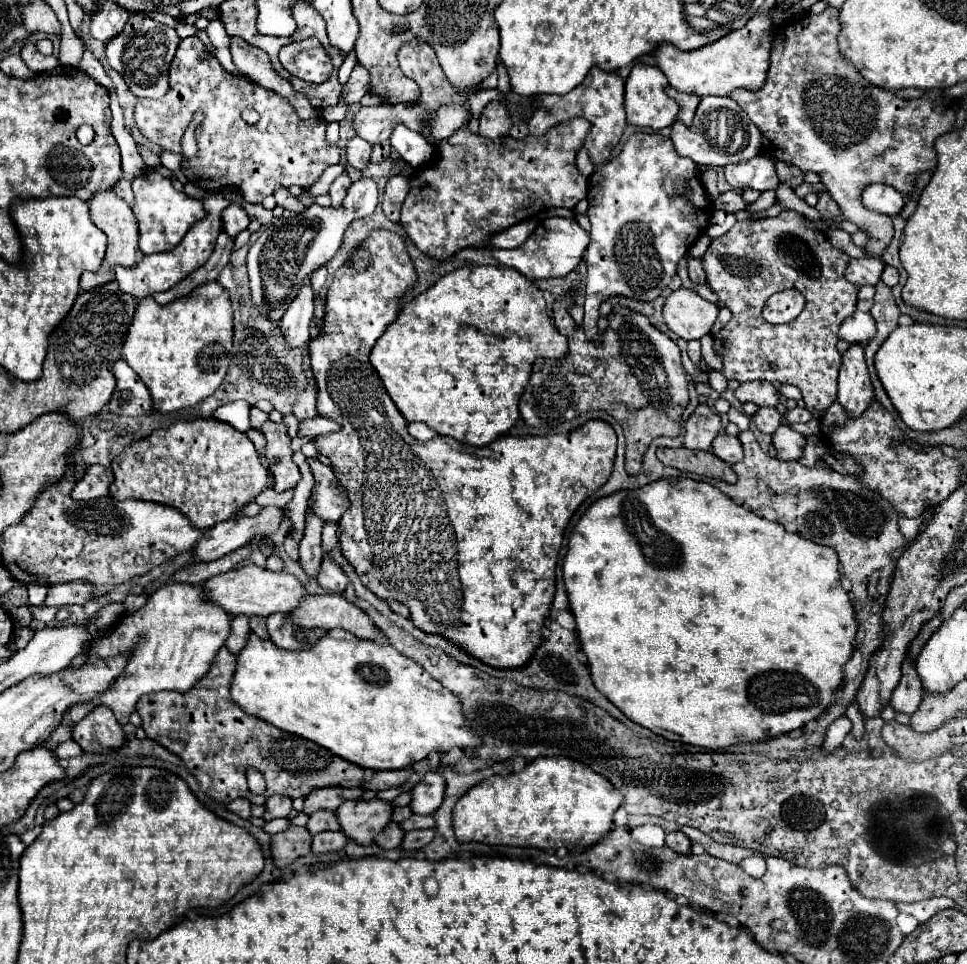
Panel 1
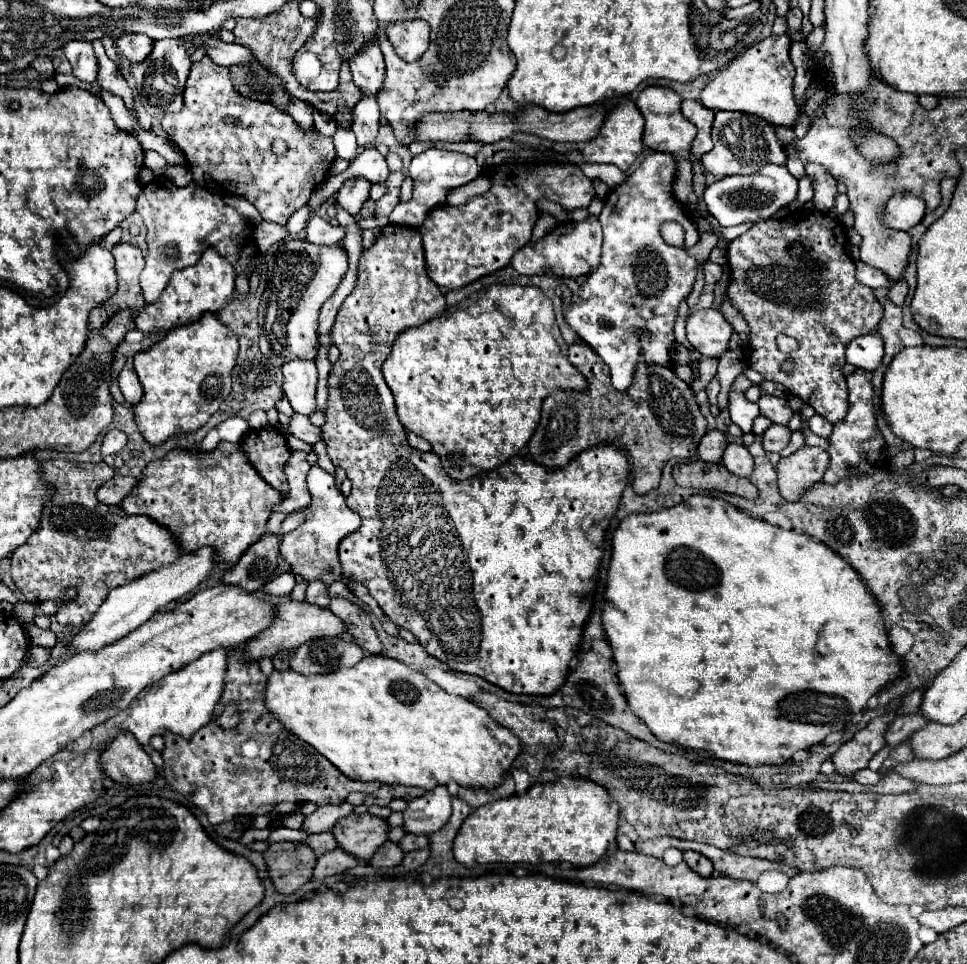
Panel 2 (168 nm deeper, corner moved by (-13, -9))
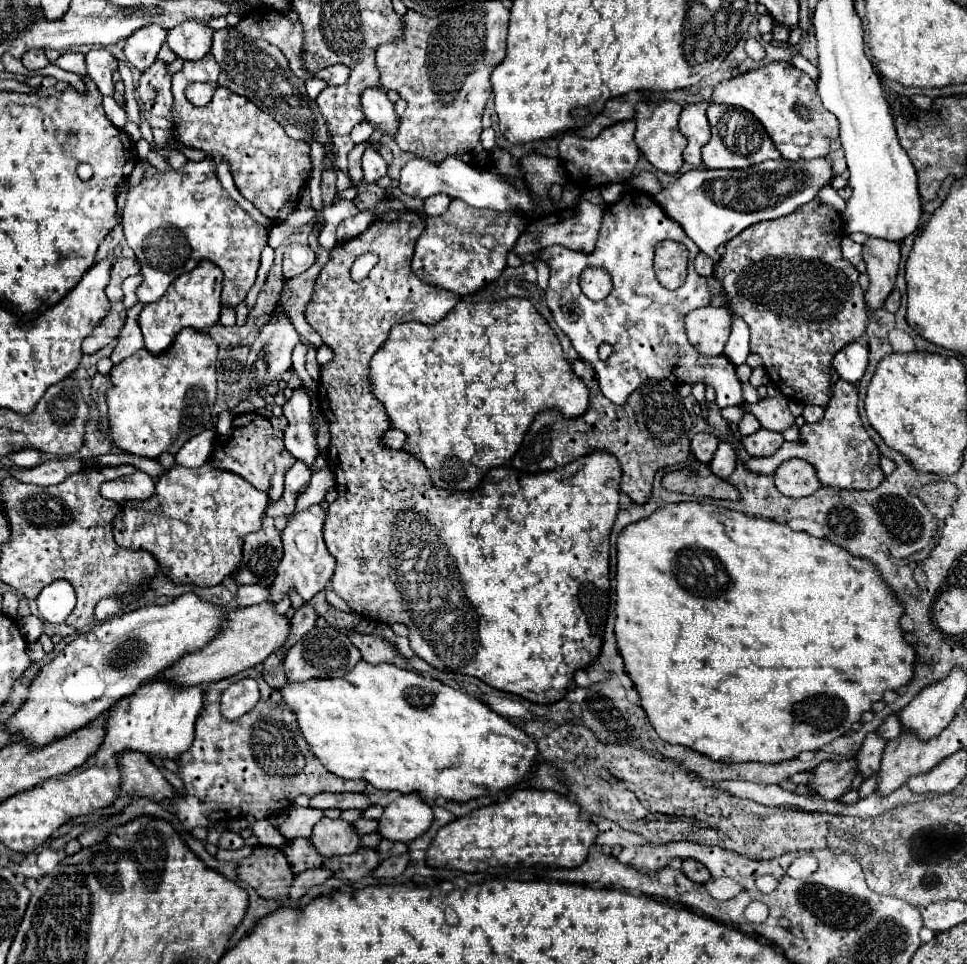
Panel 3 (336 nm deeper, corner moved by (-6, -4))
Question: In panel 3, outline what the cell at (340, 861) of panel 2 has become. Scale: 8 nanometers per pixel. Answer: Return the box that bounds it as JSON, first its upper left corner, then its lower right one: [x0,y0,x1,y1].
[289,867,329,899]

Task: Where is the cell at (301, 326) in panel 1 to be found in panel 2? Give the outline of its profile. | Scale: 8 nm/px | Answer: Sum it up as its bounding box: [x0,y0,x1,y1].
[284,358,318,414]

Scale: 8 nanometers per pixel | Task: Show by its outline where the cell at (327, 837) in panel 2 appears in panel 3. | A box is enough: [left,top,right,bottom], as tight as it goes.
[281,839,323,877]

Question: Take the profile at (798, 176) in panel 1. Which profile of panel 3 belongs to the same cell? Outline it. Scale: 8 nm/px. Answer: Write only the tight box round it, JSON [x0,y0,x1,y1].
[713,63,839,161]

